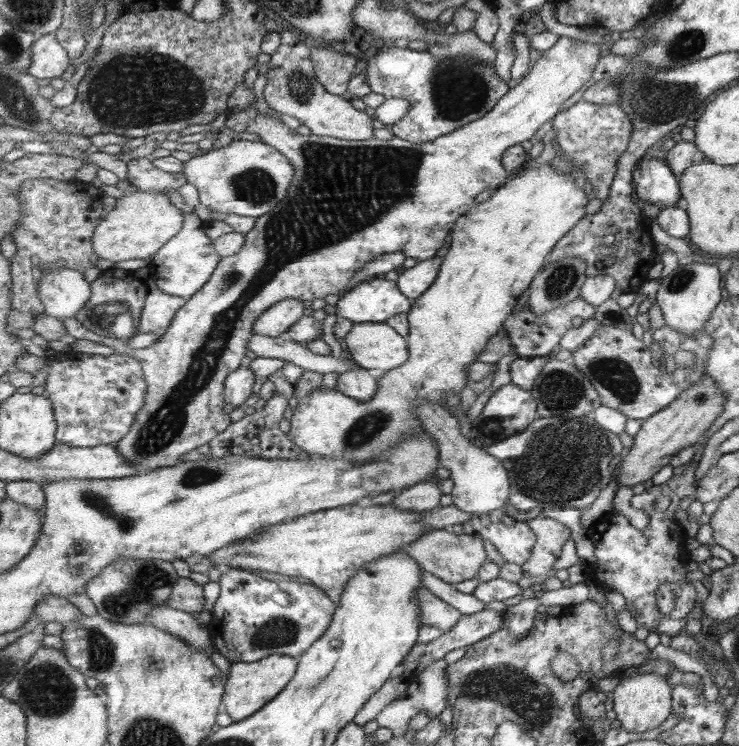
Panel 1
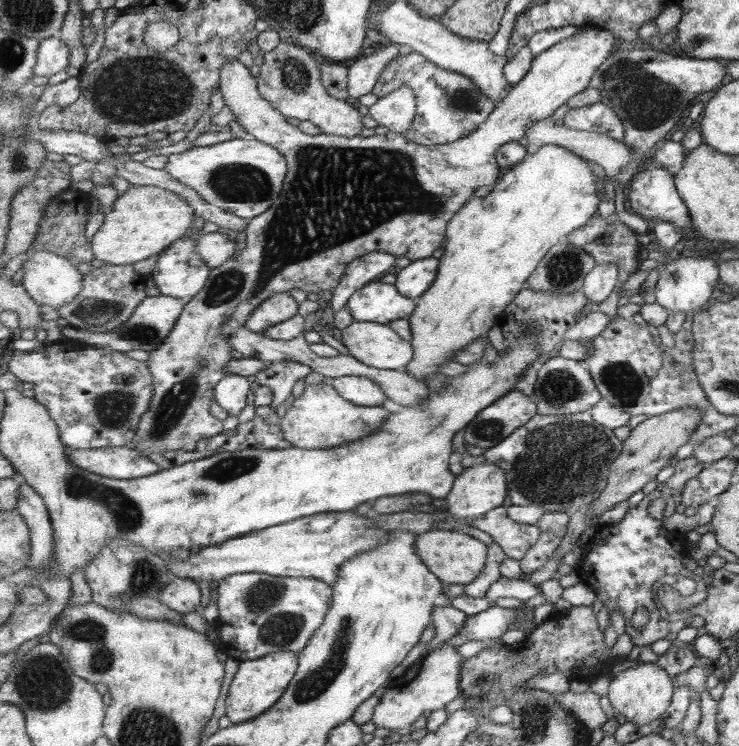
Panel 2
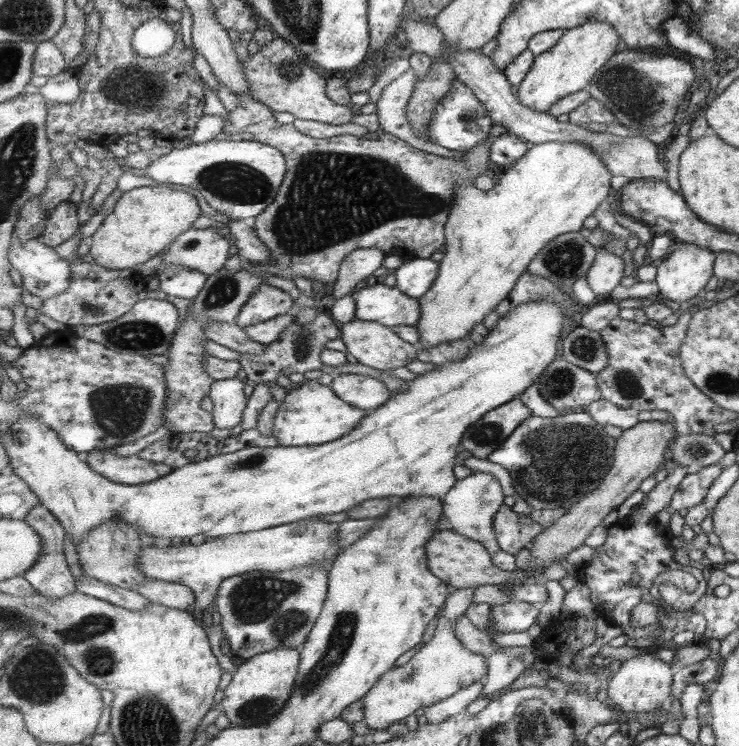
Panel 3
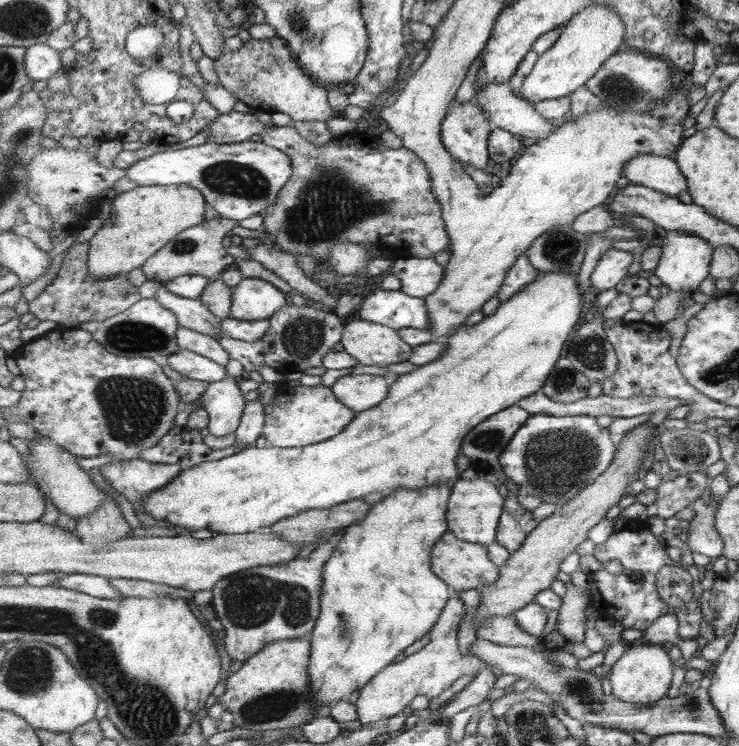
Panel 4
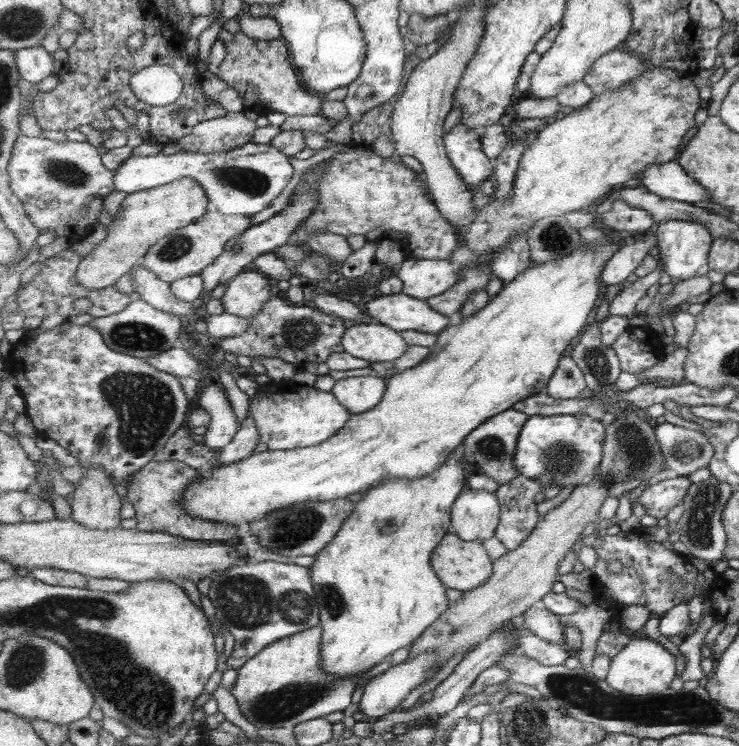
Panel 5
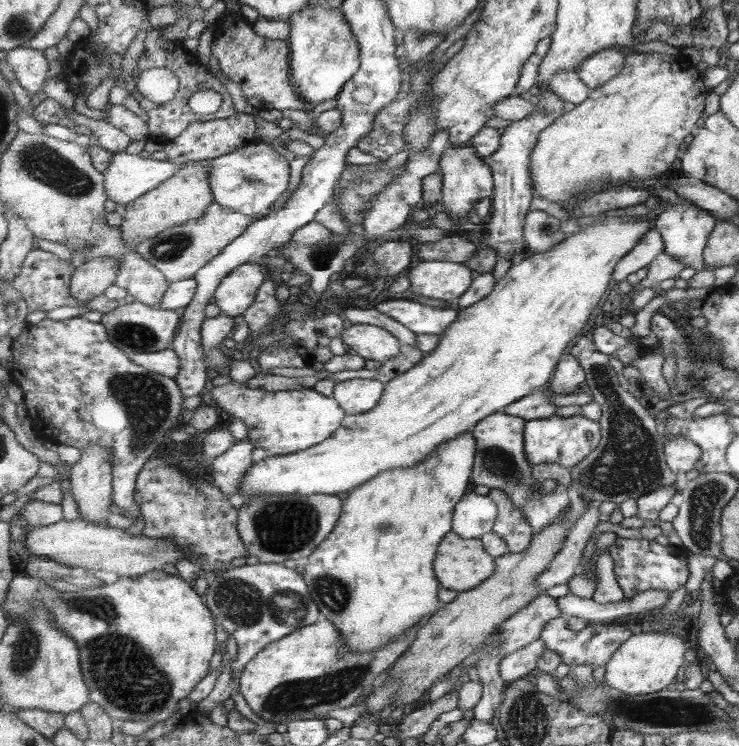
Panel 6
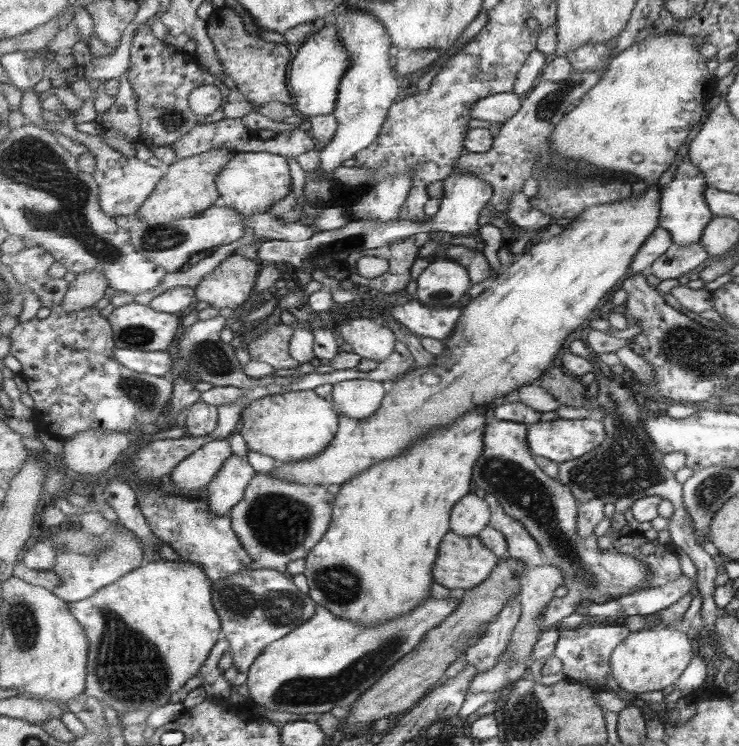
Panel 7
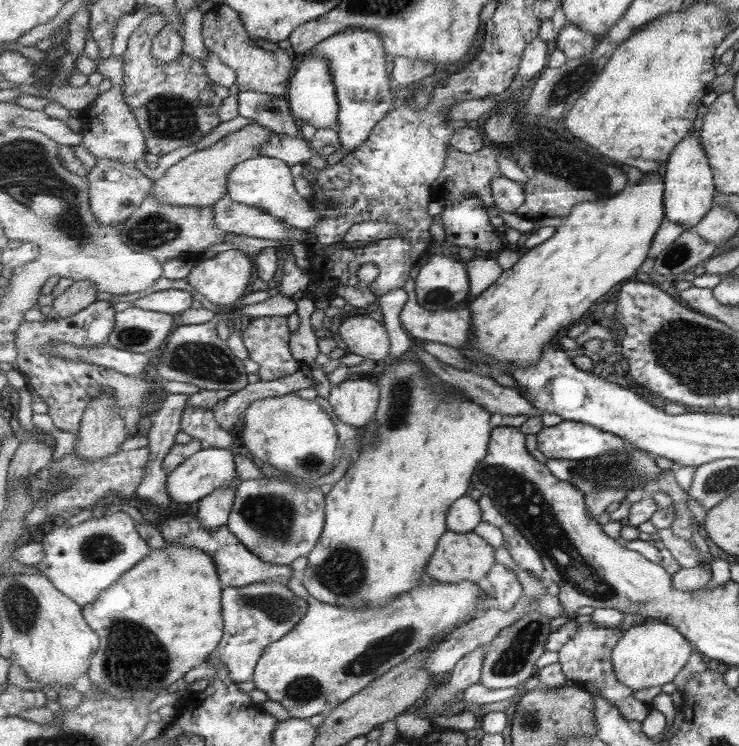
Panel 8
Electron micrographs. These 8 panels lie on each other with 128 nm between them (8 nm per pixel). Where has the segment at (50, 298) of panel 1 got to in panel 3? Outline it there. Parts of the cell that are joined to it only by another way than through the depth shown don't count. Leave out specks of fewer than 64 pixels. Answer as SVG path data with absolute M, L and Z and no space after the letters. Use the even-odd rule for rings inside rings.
M14 235L9 247L9 260L22 276L23 288L43 301L62 294L70 286L71 261L61 258L53 248L39 238L19 241L19 237Z

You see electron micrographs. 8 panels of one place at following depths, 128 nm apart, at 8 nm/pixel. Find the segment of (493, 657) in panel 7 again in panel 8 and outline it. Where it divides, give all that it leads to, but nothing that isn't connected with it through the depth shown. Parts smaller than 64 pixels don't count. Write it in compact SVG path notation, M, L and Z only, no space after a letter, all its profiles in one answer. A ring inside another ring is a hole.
M497 564L487 575L485 584L494 595L495 606L509 611L515 607L517 600L524 595L523 583L517 573L503 564Z

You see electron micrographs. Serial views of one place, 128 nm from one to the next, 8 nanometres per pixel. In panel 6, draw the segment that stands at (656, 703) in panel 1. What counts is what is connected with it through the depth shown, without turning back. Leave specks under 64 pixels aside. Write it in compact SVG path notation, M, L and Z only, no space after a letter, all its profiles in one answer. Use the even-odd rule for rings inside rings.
M647 629L638 630L621 645L606 664L605 682L621 692L622 696L656 693L677 680L681 666L686 664L690 657L687 642L681 636L667 632L651 632Z

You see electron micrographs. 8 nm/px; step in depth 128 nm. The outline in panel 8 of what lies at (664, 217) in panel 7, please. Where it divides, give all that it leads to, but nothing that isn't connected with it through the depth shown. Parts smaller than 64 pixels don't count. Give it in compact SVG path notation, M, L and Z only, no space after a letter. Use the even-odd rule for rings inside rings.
M693 130L685 140L675 147L671 158L667 161L664 174L666 217L679 225L685 225L687 230L696 230L699 222L711 212L714 198L718 193L715 186L714 170L703 149L700 131Z

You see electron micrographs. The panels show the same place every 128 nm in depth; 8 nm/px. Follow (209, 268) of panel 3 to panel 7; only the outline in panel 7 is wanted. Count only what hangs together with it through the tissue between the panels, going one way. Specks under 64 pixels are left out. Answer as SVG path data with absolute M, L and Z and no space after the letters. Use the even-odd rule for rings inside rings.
M218 203L210 209L204 210L192 217L180 218L168 223L152 225L133 216L128 226L131 235L131 244L146 255L151 262L155 262L167 270L167 273L181 273L195 266L199 260L211 256L224 244L237 242L245 236L243 215L235 208Z

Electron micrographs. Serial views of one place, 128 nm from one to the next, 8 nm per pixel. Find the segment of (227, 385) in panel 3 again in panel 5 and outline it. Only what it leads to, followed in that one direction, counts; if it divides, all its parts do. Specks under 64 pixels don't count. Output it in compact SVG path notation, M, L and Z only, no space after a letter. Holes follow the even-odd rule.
M215 382L200 390L195 406L203 408L212 417L203 442L218 452L229 446L240 427L223 386Z

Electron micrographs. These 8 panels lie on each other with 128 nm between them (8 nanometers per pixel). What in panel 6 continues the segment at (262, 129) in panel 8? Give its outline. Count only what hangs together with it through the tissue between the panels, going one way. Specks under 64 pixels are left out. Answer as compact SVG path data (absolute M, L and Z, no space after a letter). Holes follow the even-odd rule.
M210 160L195 161L183 165L175 176L163 182L155 190L145 194L120 210L123 222L123 241L137 251L137 245L171 227L181 225L191 219L201 218L210 204L215 203L210 181Z

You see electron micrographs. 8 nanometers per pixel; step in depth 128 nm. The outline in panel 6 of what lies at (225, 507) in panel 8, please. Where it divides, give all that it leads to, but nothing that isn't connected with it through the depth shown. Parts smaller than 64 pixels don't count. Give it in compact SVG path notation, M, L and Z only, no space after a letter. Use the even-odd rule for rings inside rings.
M247 435L225 454L213 460L211 470L213 484L221 488L221 492L230 498L235 508L239 508L245 502L241 493L241 480L249 466L253 466L253 450L255 444Z

